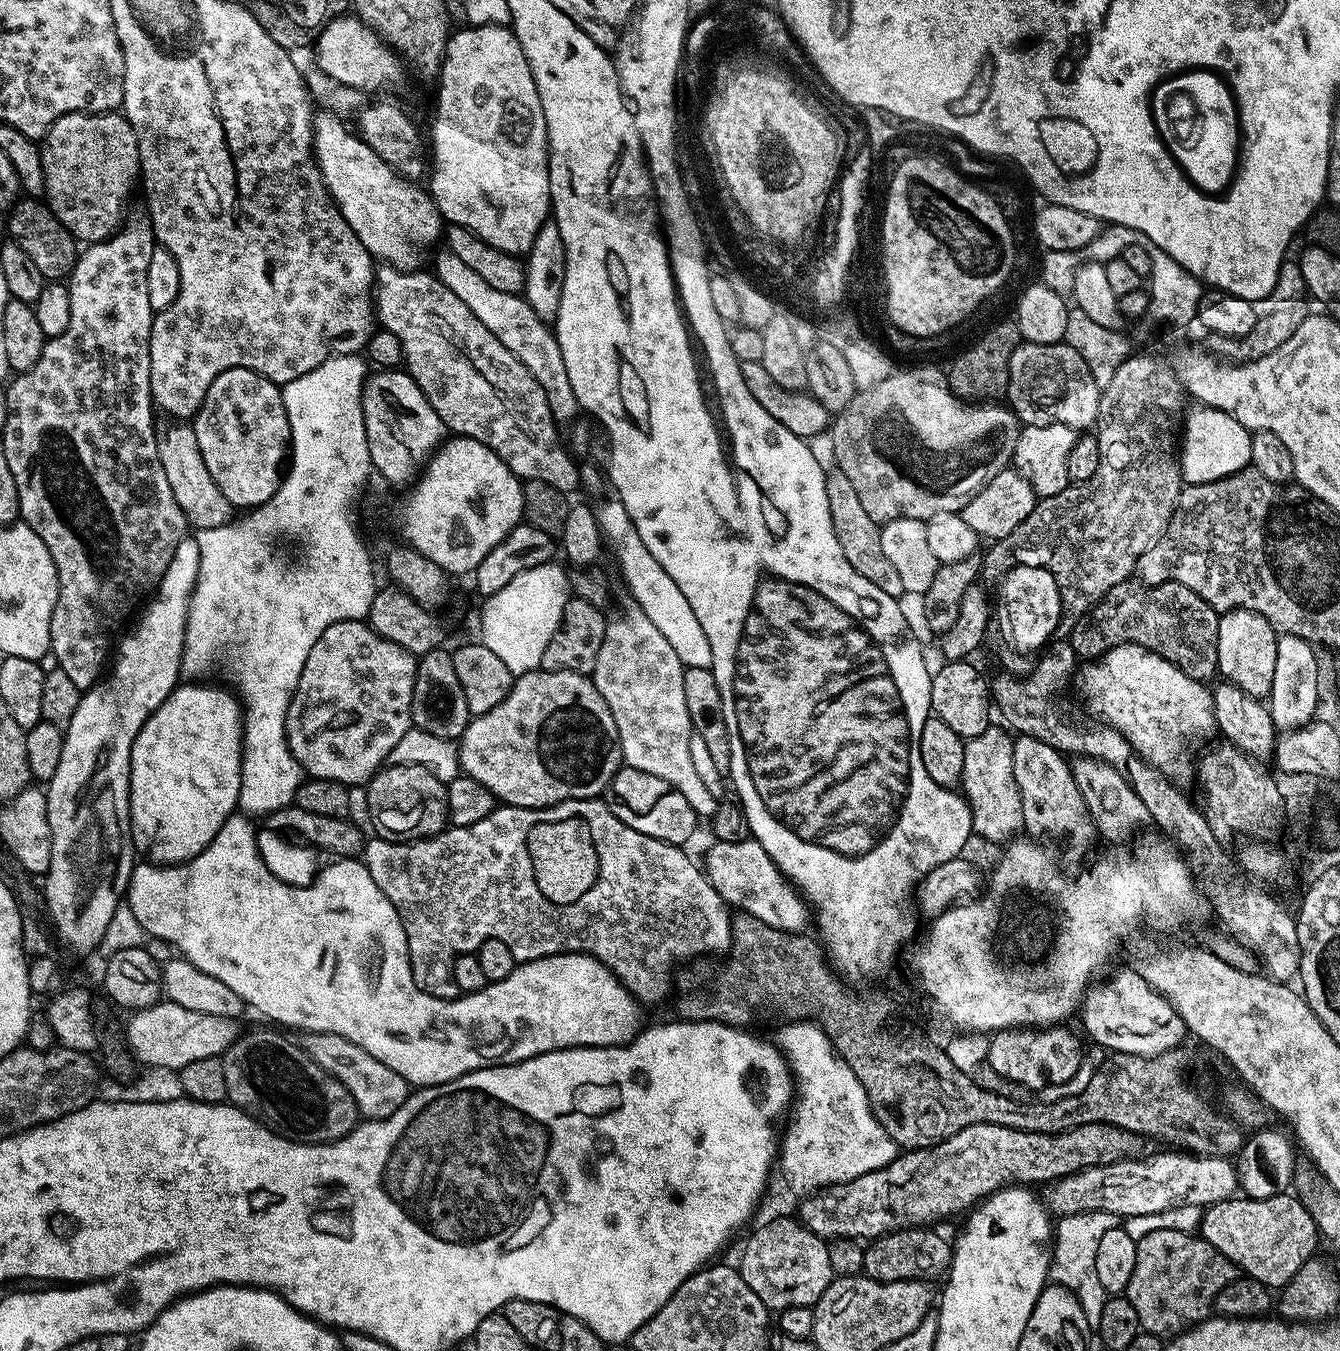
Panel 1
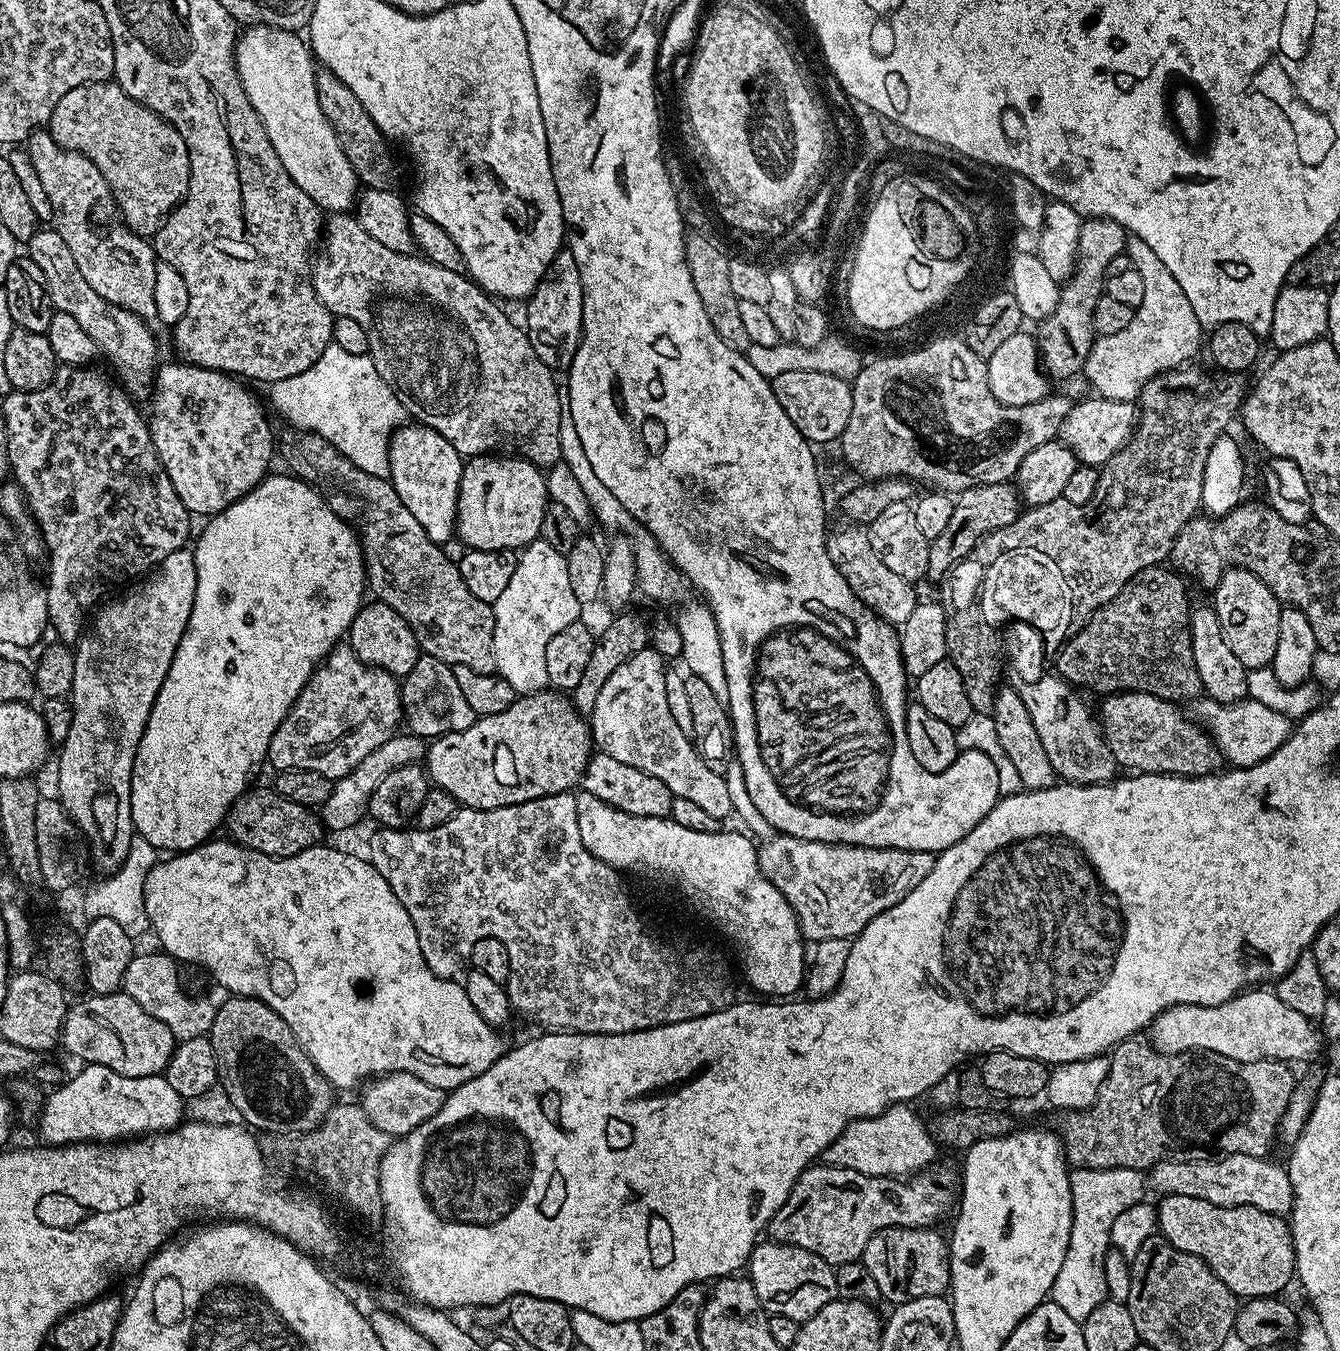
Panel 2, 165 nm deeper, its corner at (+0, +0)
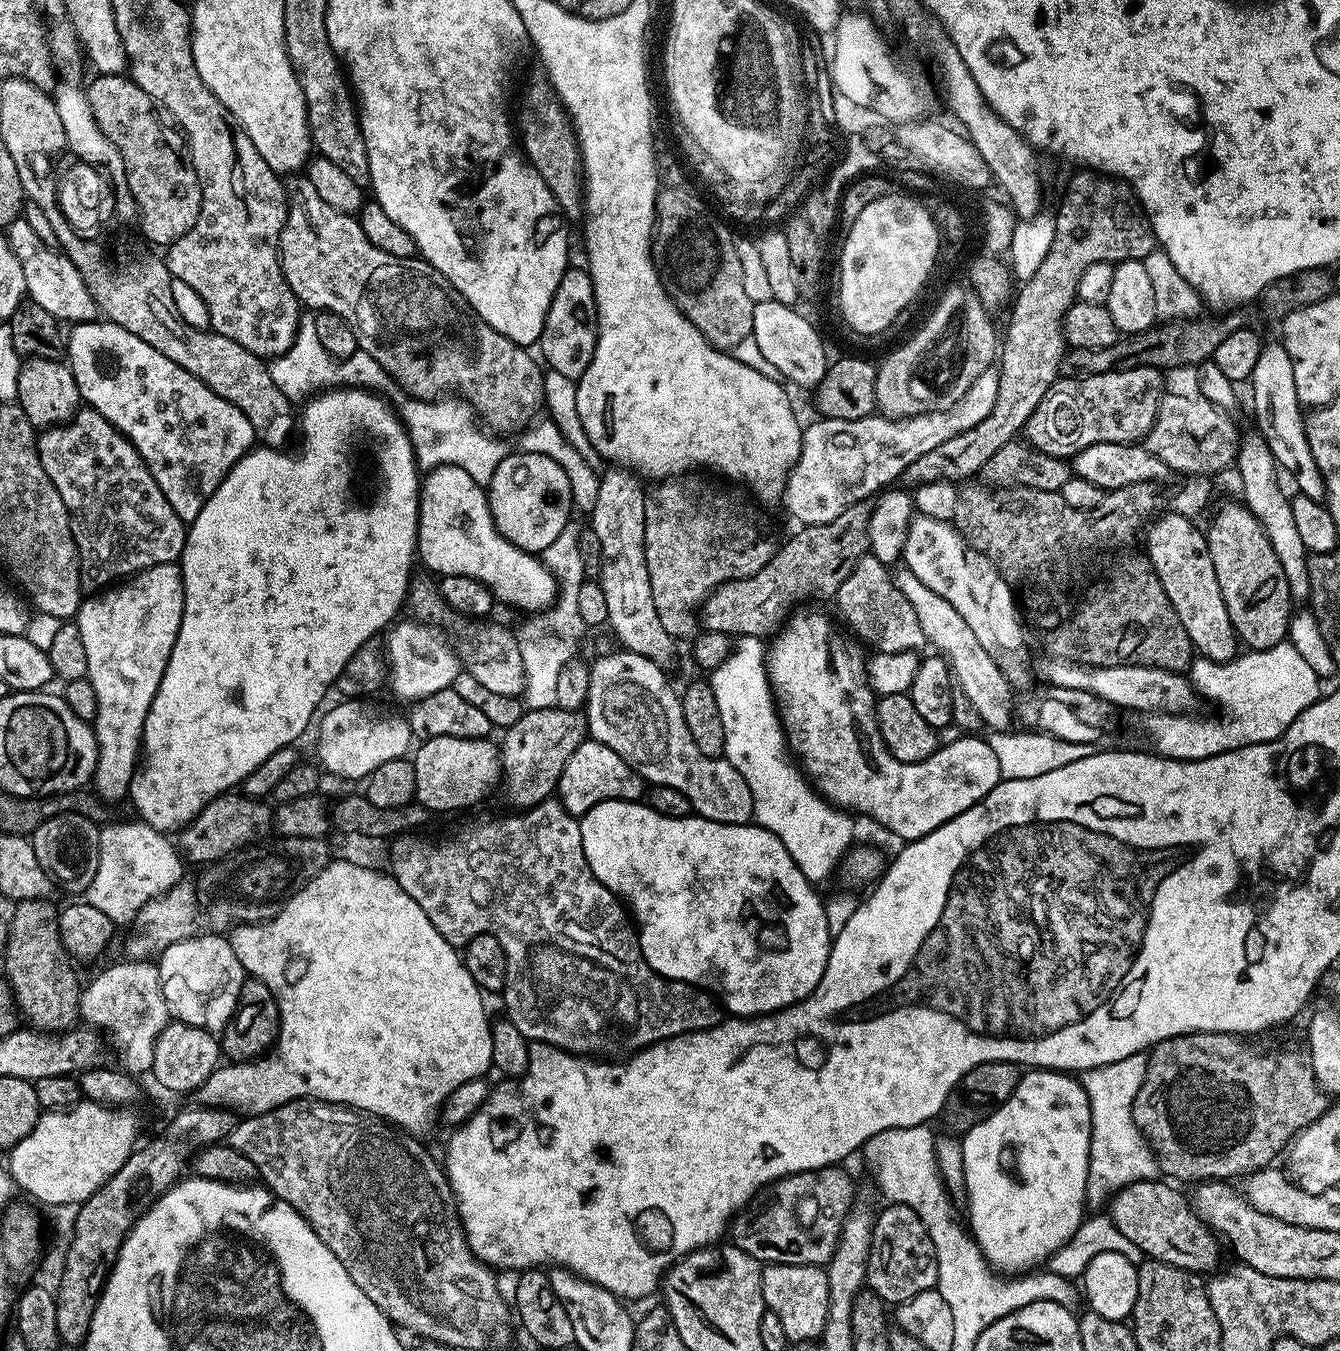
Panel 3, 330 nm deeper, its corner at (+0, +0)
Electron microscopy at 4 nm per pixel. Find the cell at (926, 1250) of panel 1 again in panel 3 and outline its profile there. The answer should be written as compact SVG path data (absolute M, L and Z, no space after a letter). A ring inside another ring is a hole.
M889 1203L876 1212L876 1225L870 1242L867 1287L892 1306L906 1303L923 1292L933 1291L938 1278L938 1258L926 1226L905 1204Z

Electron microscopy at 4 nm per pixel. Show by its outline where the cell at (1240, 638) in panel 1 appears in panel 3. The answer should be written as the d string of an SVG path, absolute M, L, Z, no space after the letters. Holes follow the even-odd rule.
M1243 502L1228 504L1217 510L1212 525L1206 528L1206 535L1210 562L1214 562L1214 574L1218 574L1218 586L1239 643L1248 644L1244 646L1252 650L1285 643L1288 623L1294 615L1294 601L1282 564L1258 518Z

